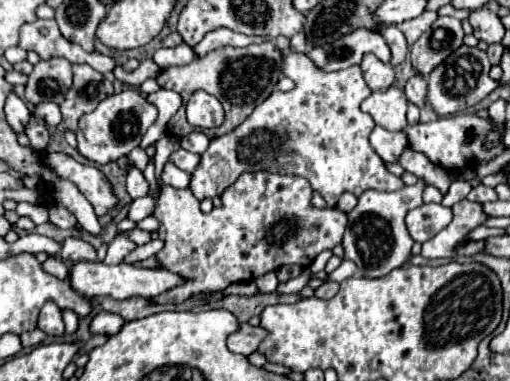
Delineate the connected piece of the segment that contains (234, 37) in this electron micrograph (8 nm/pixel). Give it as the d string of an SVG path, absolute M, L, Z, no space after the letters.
M219 28L215 32L209 32L199 44L193 46L193 54L195 56L205 56L211 50L217 48L225 48L225 46L249 46L251 42L263 42L265 38L261 36L245 36L245 34L237 34L229 28Z

